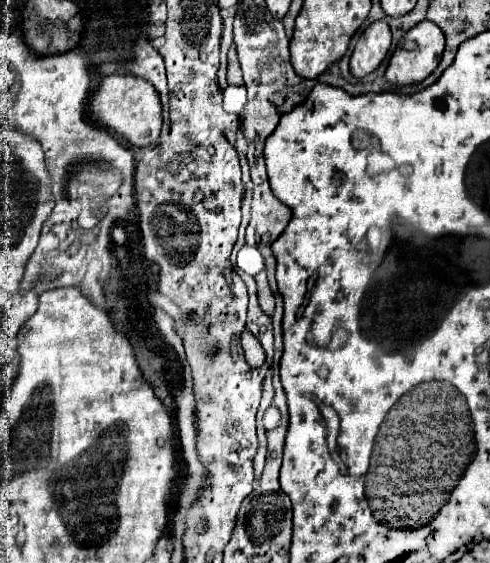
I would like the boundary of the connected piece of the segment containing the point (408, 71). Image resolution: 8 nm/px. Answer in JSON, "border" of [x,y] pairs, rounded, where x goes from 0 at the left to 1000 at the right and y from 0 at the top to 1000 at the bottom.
{"border":[[[873,32],[837,50],[808,82],[788,142],[804,149],[857,146],[886,128],[906,92],[906,57]]]}

